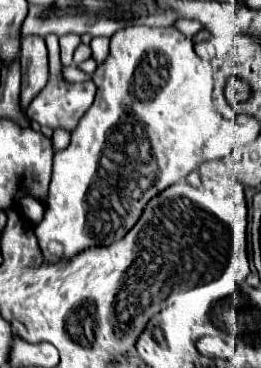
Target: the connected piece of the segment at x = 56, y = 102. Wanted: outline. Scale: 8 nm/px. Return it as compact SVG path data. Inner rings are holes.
M46 35L46 45L48 45L48 57L50 57L50 81L48 85L42 89L42 93L38 93L38 97L30 103L26 115L34 121L38 121L40 125L48 125L52 129L64 127L64 129L74 129L80 121L80 117L86 113L86 109L90 109L94 95L96 95L96 85L92 81L84 81L84 83L66 83L60 77L60 47L58 47L58 35Z

